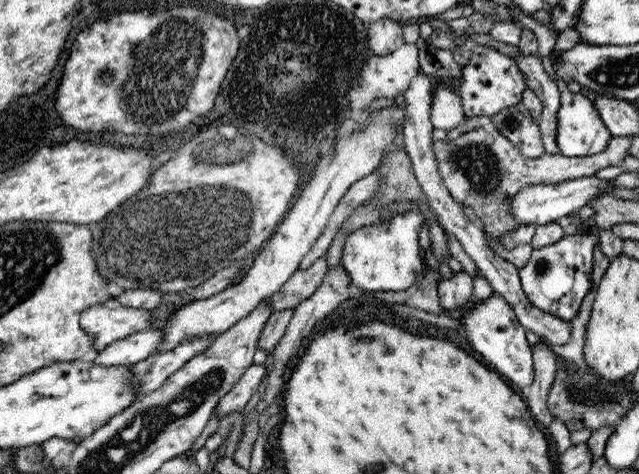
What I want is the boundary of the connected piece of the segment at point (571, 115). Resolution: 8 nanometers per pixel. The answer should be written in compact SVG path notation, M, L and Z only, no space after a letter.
M568 90L561 92L561 106L556 127L558 127L557 144L560 154L570 158L604 153L613 138L592 100L586 98L584 94L572 94Z

